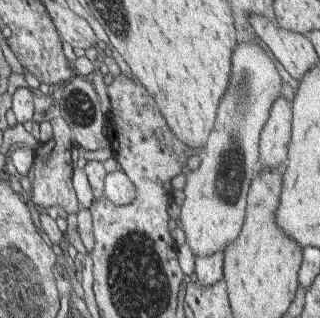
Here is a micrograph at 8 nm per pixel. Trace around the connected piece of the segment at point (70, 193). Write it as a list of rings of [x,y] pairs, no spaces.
[[[62,116],[50,121],[53,128],[53,136],[47,143],[43,143],[34,153],[33,162],[33,192],[31,198],[37,208],[51,208],[61,206],[67,215],[76,215],[79,211],[78,198],[73,188],[71,175],[73,174],[73,162],[71,160],[72,132]]]

